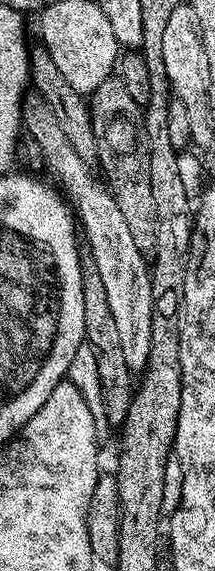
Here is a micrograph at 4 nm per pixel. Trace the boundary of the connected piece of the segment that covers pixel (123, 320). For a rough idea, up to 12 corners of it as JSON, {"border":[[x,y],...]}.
{"border":[[44,97],[22,125],[75,203],[131,372],[152,342],[147,256]]}

